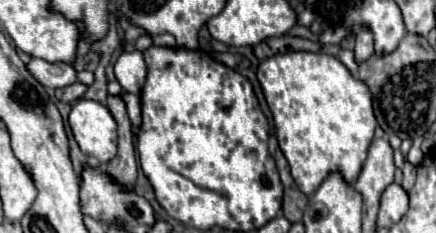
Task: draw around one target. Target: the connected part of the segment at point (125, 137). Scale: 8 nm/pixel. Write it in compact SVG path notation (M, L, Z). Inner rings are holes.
M108 97L108 109L112 117L118 123L118 155L106 165L106 173L122 185L122 189L134 189L136 183L136 153L132 143L132 131L130 131L130 119L126 115L126 105L120 97Z

